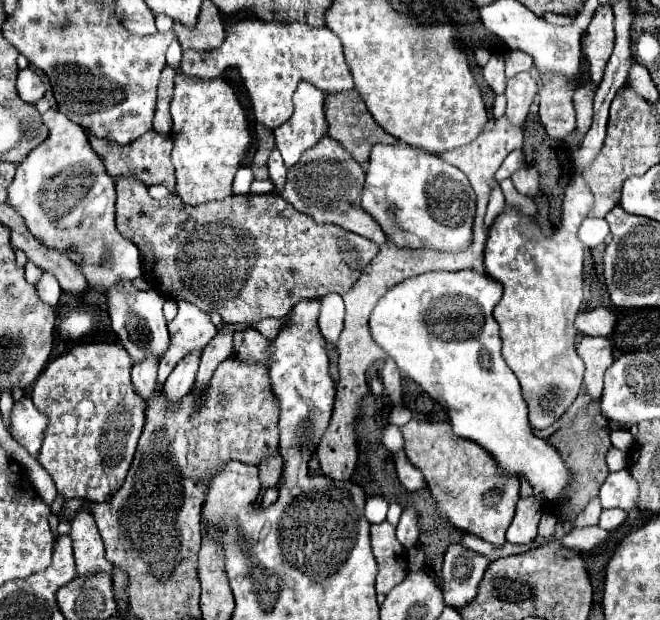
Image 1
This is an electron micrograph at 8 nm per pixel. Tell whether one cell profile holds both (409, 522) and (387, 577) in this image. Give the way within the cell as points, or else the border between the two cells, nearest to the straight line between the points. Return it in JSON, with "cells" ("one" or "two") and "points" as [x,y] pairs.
{"cells":"two","points":[[395,528],[395,534],[398,538],[398,541],[400,541],[400,543],[407,550]]}

